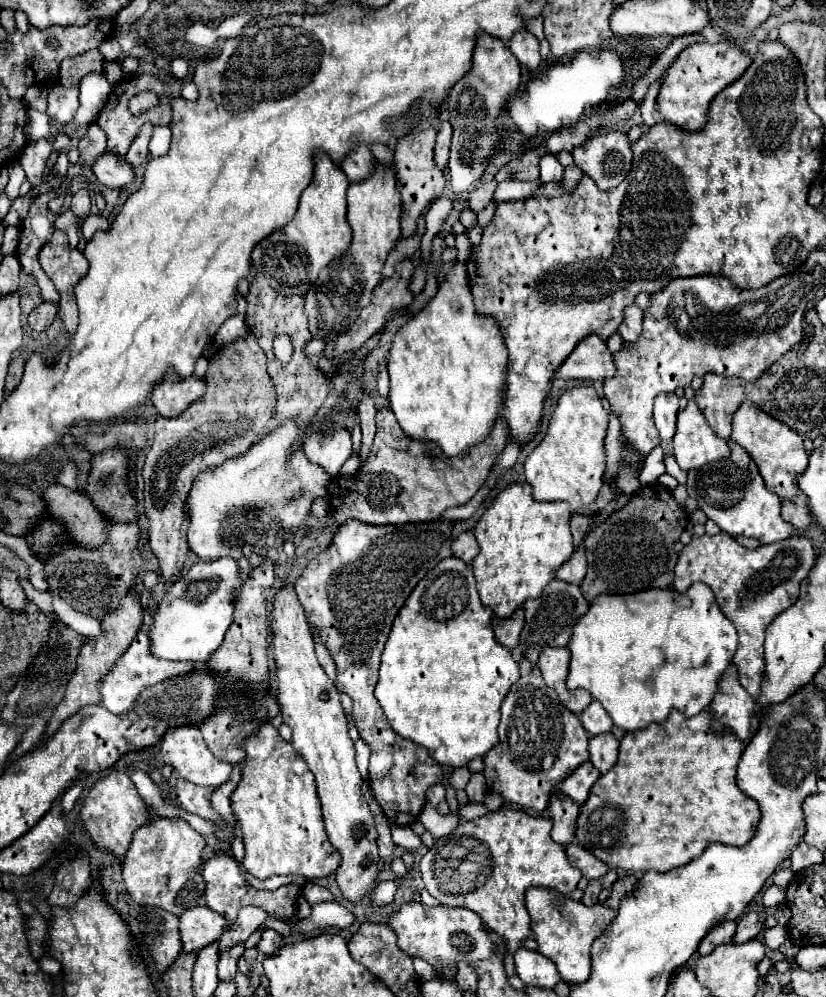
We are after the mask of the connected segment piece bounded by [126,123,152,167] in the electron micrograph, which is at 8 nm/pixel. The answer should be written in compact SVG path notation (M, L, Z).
M146 123L142 125L138 137L132 141L128 153L126 153L126 161L132 165L132 167L138 167L146 161L146 157L150 155L148 153L148 143L150 143L150 137L152 137L152 125Z

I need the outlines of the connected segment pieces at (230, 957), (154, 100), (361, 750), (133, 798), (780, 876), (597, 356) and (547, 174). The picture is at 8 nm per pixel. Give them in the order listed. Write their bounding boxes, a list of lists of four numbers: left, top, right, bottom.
[[218,945,244,981],[129,93,158,110],[354,739,370,779],[78,771,150,861],[772,868,795,888],[556,335,616,381],[539,155,564,183]]

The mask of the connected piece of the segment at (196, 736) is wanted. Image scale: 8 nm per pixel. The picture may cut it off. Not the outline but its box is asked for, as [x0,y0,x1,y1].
[162,725,232,787]

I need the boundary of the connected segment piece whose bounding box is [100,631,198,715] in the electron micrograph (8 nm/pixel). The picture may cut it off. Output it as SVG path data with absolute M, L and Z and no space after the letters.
M138 631L138 635L134 637L134 641L130 643L128 651L112 667L112 673L108 673L102 679L102 683L100 683L100 695L102 695L104 707L110 713L116 713L116 715L128 713L130 707L132 707L132 703L138 699L138 695L146 687L152 687L156 683L174 679L178 675L188 675L188 673L192 673L196 669L198 669L198 665L190 663L190 661L164 661L164 659L158 659L158 657L152 657L152 653L150 653L150 639L142 631Z

